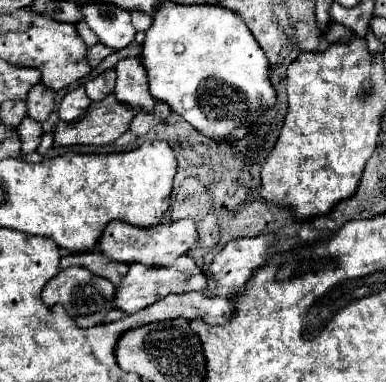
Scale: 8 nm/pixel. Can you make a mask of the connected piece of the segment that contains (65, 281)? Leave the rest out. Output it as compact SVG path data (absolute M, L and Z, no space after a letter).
M67 267L47 281L47 285L41 291L41 297L43 297L43 303L49 307L55 303L61 303L65 307L65 311L75 319L75 323L79 327L87 329L87 327L101 325L105 315L113 309L113 301L101 297L101 283L111 283L111 281L93 275L85 267Z

